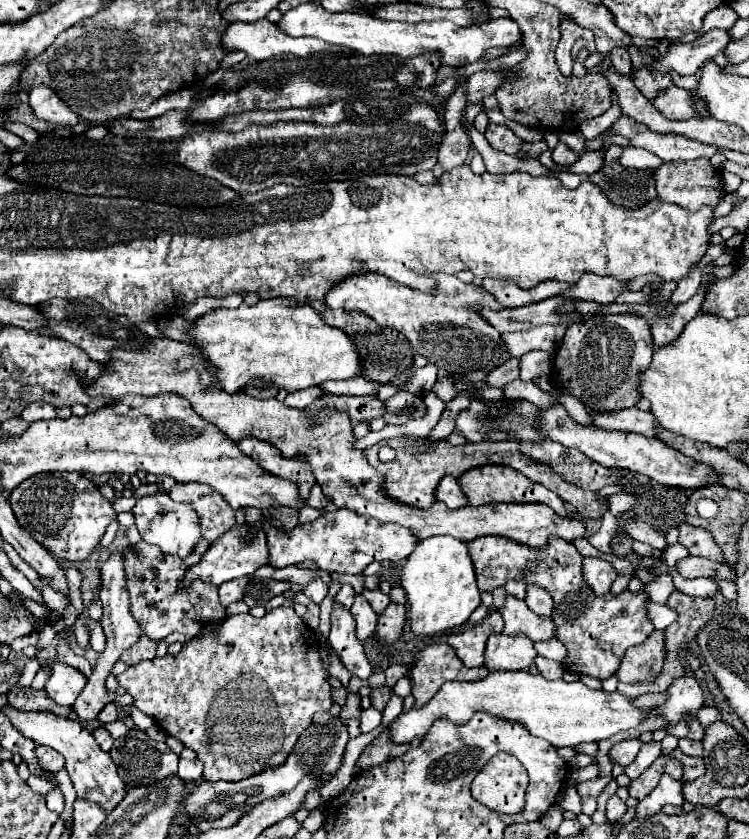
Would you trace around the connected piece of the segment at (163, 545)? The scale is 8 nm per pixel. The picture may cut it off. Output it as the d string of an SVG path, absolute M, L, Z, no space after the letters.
M157 492L151 496L143 496L137 500L137 506L131 510L137 528L141 532L141 538L149 544L157 544L167 554L177 554L181 558L187 558L197 542L201 540L201 520L189 502L175 502L167 492Z

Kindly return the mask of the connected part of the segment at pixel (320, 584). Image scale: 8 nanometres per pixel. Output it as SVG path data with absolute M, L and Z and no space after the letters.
M319 578L319 580L313 580L313 582L309 582L305 588L303 588L303 594L307 596L307 598L311 598L315 604L321 604L323 602L323 598L327 596L327 584Z

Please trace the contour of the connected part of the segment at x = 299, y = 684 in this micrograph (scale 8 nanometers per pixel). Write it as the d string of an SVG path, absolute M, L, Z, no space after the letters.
M283 604L275 610L269 610L263 618L253 618L251 614L237 614L237 616L229 616L223 626L221 626L221 634L209 634L209 638L191 638L187 644L183 644L183 650L177 656L163 656L163 658L155 658L155 660L145 660L139 662L135 666L129 666L123 674L117 676L119 686L125 688L127 694L131 694L135 698L135 706L145 712L147 716L153 716L155 722L169 734L179 738L187 748L197 752L197 758L203 762L203 776L209 782L217 782L217 780L229 780L229 782L237 782L241 778L259 774L261 770L269 768L269 766L279 766L289 752L293 750L299 734L313 722L313 714L317 710L329 710L329 706L333 704L331 698L331 682L329 682L329 674L325 670L323 658L319 654L319 642L313 630L309 630L303 620L295 614L293 604Z

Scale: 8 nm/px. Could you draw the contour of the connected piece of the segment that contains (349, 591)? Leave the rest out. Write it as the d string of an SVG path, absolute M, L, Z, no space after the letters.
M345 584L345 586L339 590L339 594L337 594L335 598L337 598L337 602L341 602L345 608L351 608L351 604L353 604L353 596L355 596L353 586Z

